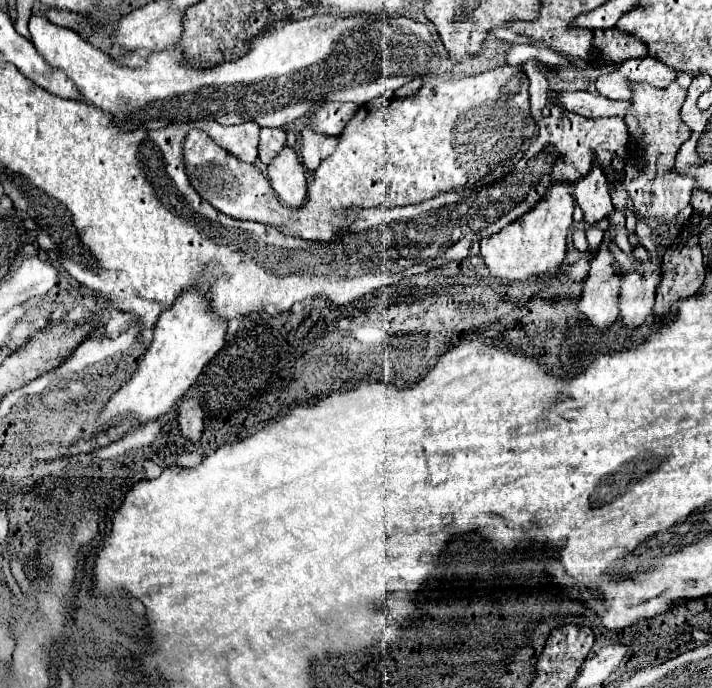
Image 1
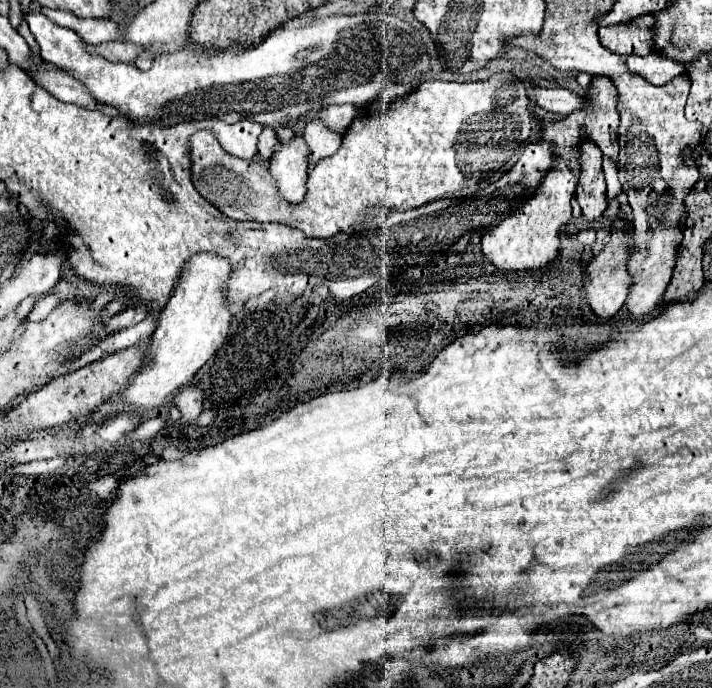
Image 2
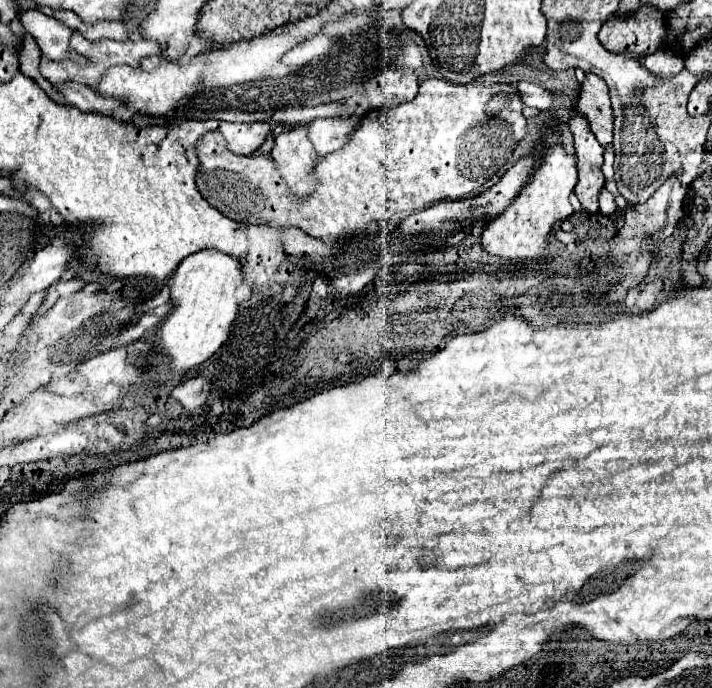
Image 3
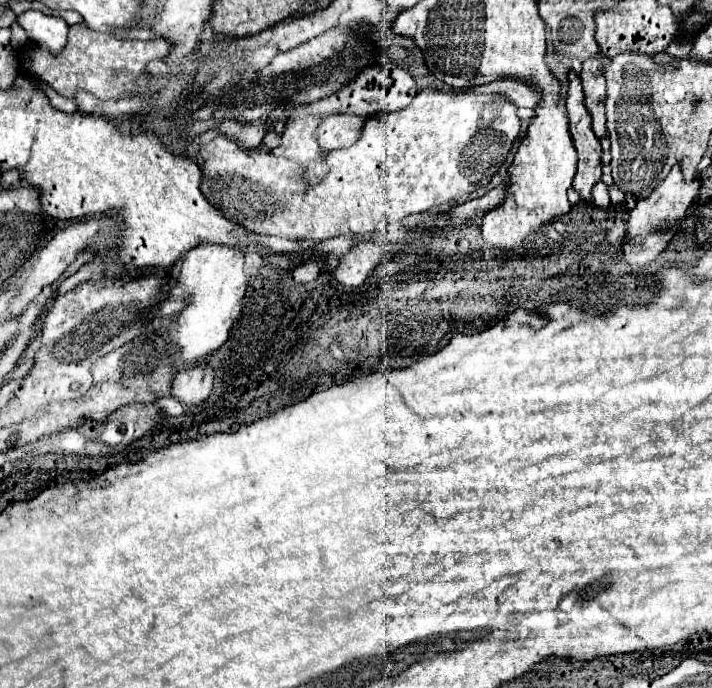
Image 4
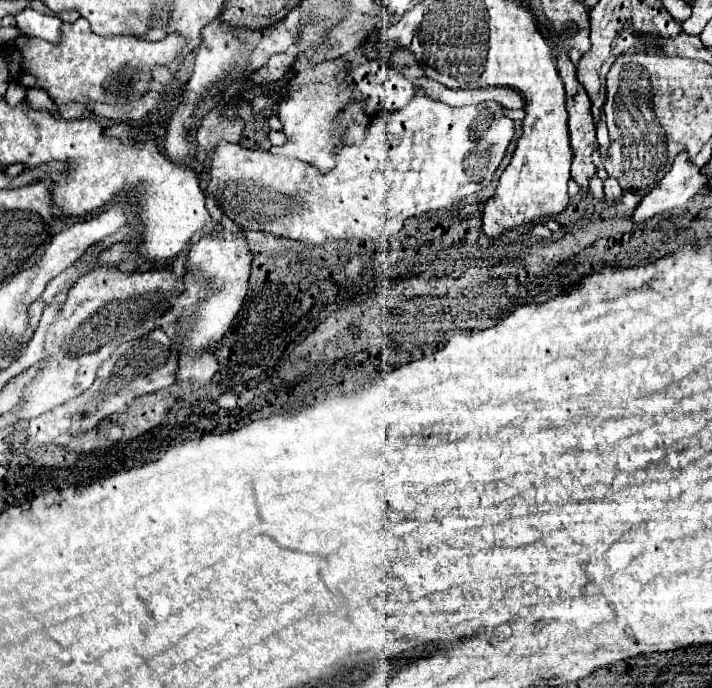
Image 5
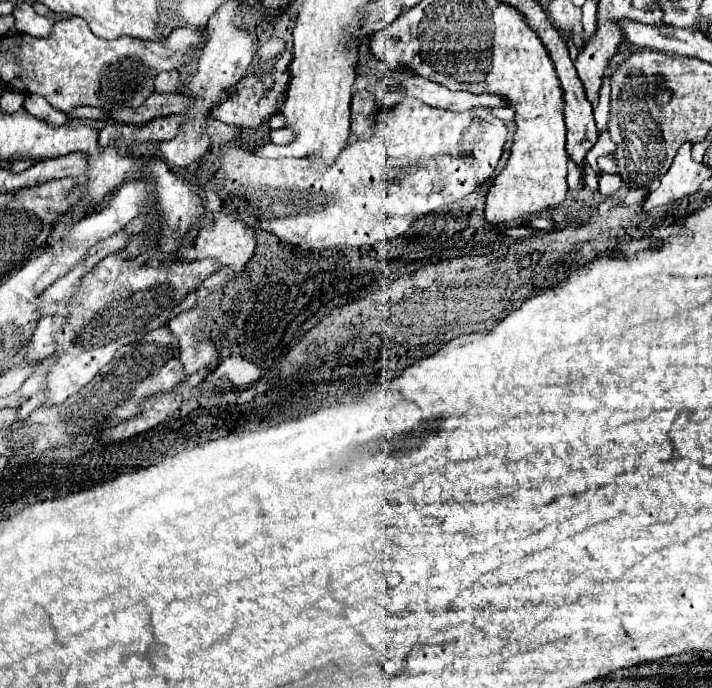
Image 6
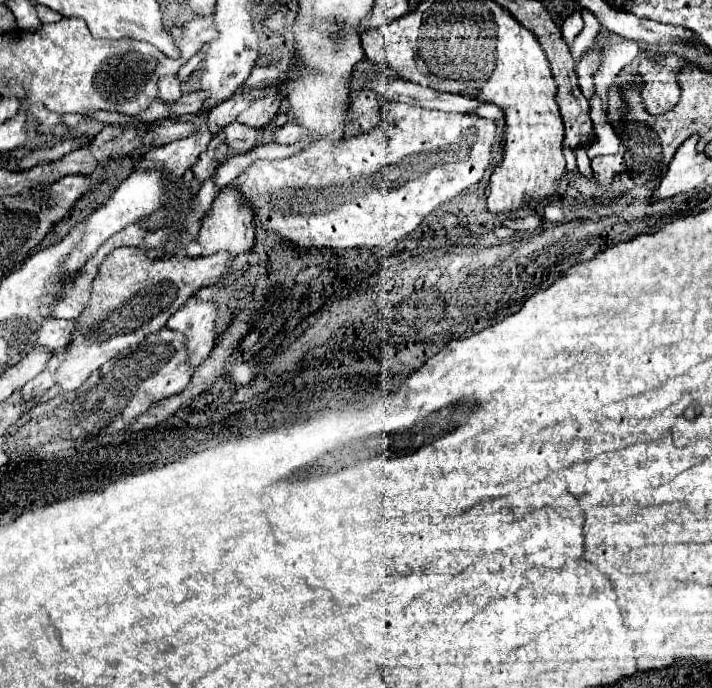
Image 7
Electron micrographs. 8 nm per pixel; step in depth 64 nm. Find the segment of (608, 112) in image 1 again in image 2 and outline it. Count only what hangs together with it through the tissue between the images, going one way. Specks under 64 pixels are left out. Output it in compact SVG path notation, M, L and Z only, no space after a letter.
M528 86L528 98L536 102L540 108L546 108L562 116L584 108L584 104L588 102L582 94L576 92L550 92L550 88L546 90L546 88L532 88L532 86Z

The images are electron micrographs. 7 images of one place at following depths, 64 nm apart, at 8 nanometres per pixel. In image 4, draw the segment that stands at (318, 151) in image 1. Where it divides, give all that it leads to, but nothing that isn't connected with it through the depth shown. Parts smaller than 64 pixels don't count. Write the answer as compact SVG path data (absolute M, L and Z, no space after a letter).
M350 114L328 116L318 124L316 140L324 152L346 148L358 140L362 126L364 118L360 116L350 116Z

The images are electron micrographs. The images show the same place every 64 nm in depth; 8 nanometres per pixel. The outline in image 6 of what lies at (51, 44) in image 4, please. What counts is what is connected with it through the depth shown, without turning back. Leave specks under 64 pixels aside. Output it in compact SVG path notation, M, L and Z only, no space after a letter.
M22 2L22 4L16 6L14 18L16 18L16 30L18 32L24 32L24 34L30 34L30 36L36 36L36 38L50 36L50 30L54 26L52 18L36 14L32 4L28 4L28 2Z

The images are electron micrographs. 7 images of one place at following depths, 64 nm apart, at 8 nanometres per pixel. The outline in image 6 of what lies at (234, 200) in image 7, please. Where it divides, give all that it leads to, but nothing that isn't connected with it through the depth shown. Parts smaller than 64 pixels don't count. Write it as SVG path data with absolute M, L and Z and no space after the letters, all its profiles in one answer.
M222 208L214 218L212 230L200 230L196 238L196 260L214 258L220 268L230 268L234 276L244 274L246 264L254 256L254 238L248 234L248 226L244 226L236 214Z

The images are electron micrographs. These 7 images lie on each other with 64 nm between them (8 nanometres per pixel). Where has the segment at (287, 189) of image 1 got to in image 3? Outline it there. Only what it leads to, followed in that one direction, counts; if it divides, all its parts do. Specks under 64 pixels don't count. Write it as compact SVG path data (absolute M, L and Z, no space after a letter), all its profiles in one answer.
M296 126L290 132L280 134L270 156L274 158L290 194L294 198L306 198L310 194L308 174L318 162L314 146L310 146L306 136L306 126Z

